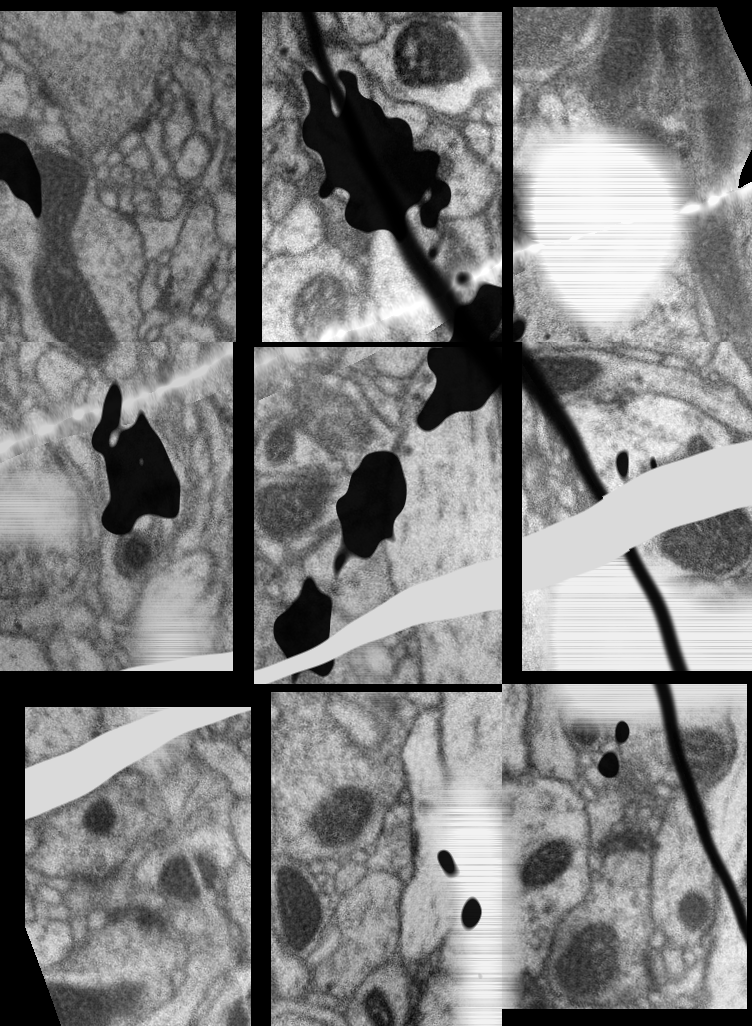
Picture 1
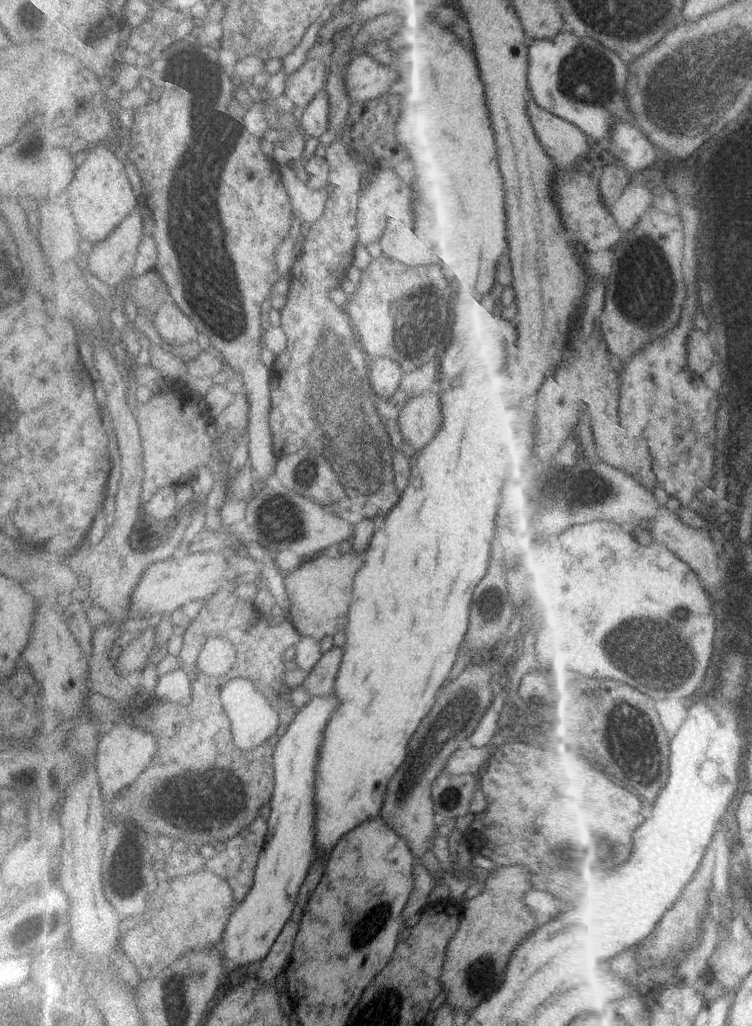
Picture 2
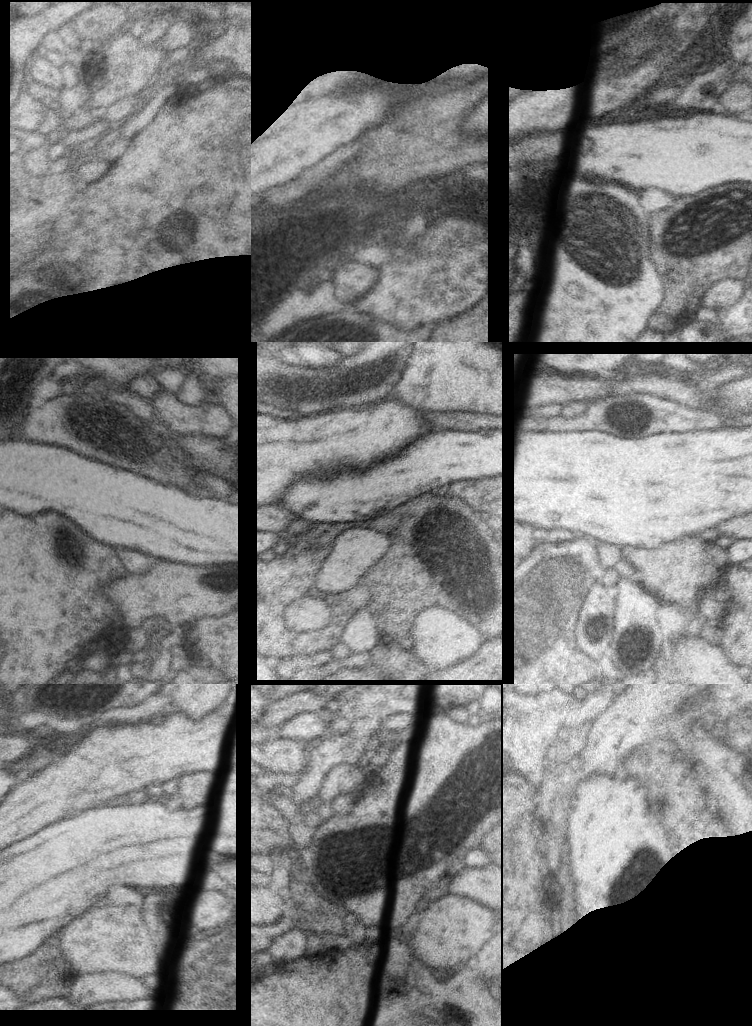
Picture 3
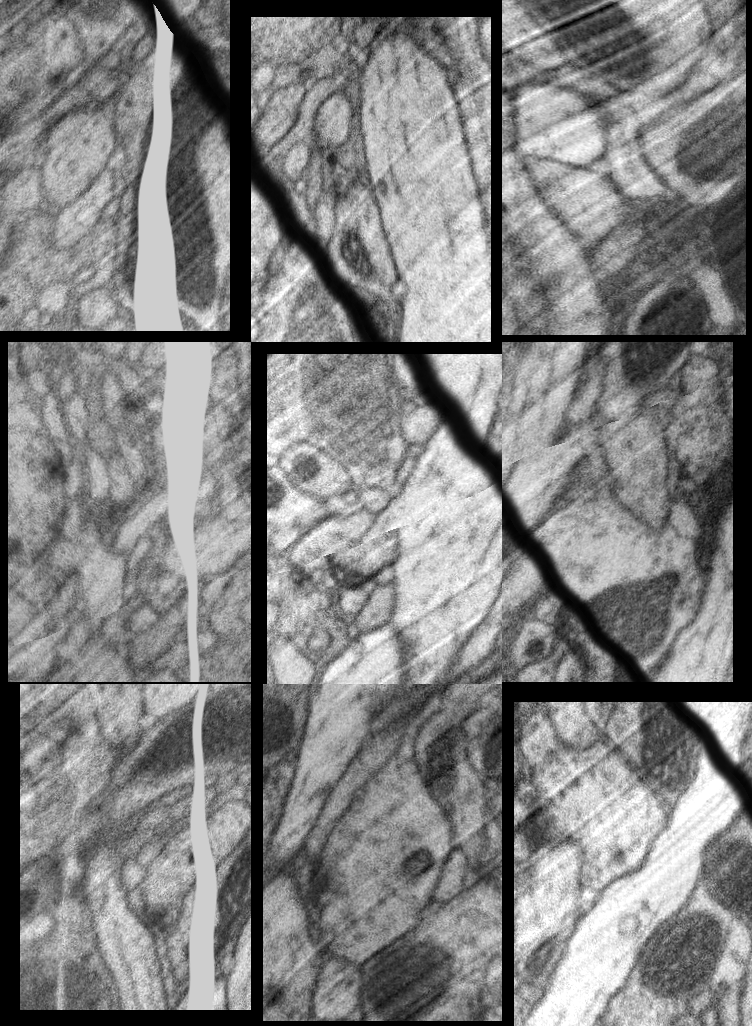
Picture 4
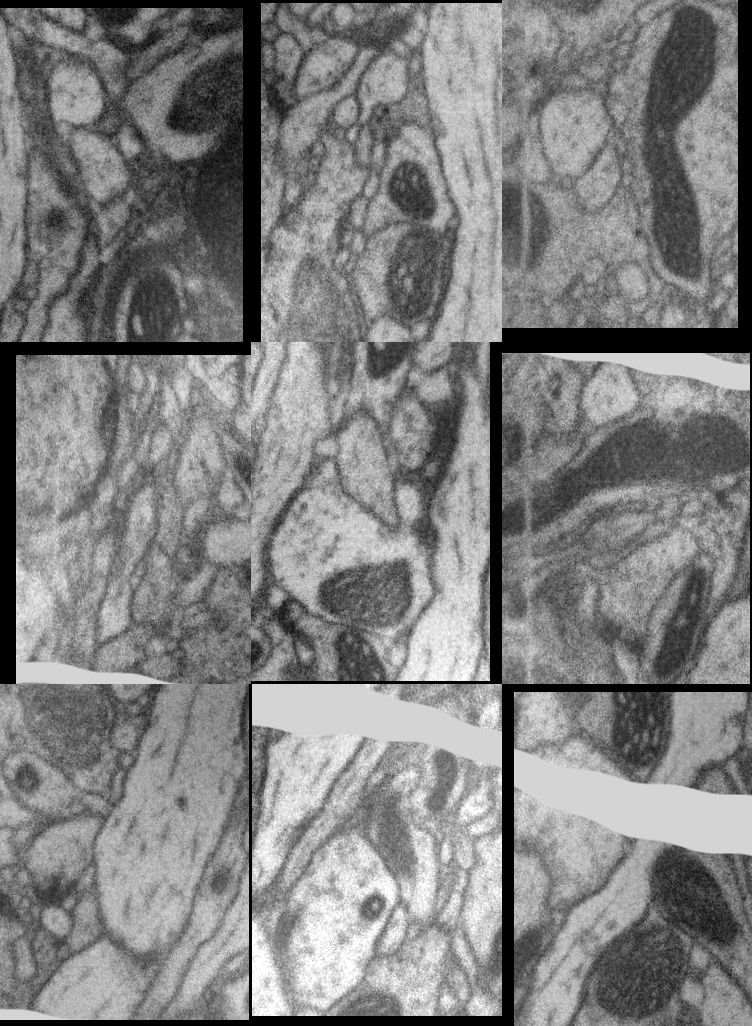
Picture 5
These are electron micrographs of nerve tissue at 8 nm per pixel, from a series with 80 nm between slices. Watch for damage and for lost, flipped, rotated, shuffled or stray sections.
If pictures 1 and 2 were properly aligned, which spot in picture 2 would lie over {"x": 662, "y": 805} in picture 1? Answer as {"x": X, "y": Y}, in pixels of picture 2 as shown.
{"x": 487, "y": 883}

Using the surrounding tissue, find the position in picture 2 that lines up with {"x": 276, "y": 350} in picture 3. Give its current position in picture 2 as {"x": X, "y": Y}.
{"x": 472, "y": 738}

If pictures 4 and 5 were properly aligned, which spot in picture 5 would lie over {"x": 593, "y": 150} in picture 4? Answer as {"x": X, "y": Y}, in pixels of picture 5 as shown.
{"x": 104, "y": 110}

